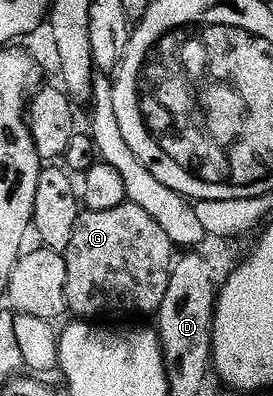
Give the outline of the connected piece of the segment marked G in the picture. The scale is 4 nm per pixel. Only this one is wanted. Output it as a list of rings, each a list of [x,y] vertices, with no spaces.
[[[123,202],[109,209],[81,211],[62,255],[66,262],[64,303],[73,317],[100,318],[103,312],[152,314],[166,294],[174,245],[141,206]]]

